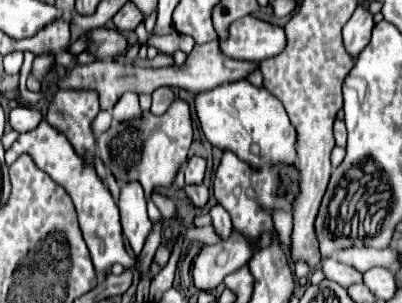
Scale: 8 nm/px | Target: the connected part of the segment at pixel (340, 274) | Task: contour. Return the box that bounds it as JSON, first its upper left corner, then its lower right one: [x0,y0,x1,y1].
[322,257,362,287]

